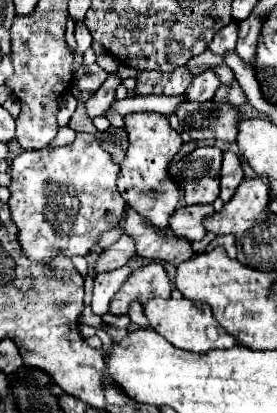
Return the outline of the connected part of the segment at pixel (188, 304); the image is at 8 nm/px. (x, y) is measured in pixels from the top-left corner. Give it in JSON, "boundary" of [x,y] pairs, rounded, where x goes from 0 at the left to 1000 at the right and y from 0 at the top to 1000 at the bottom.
{"boundary":[[[563,722],[563,726],[542,726],[520,736],[520,755],[542,775],[542,789],[635,843],[686,847],[686,852],[744,852],[765,843],[830,843],[830,838],[859,833],[838,809],[816,809],[816,799],[801,799],[801,789],[787,789],[787,780],[765,765],[758,741],[744,741],[736,731],[693,731],[671,722],[664,726]]]}

